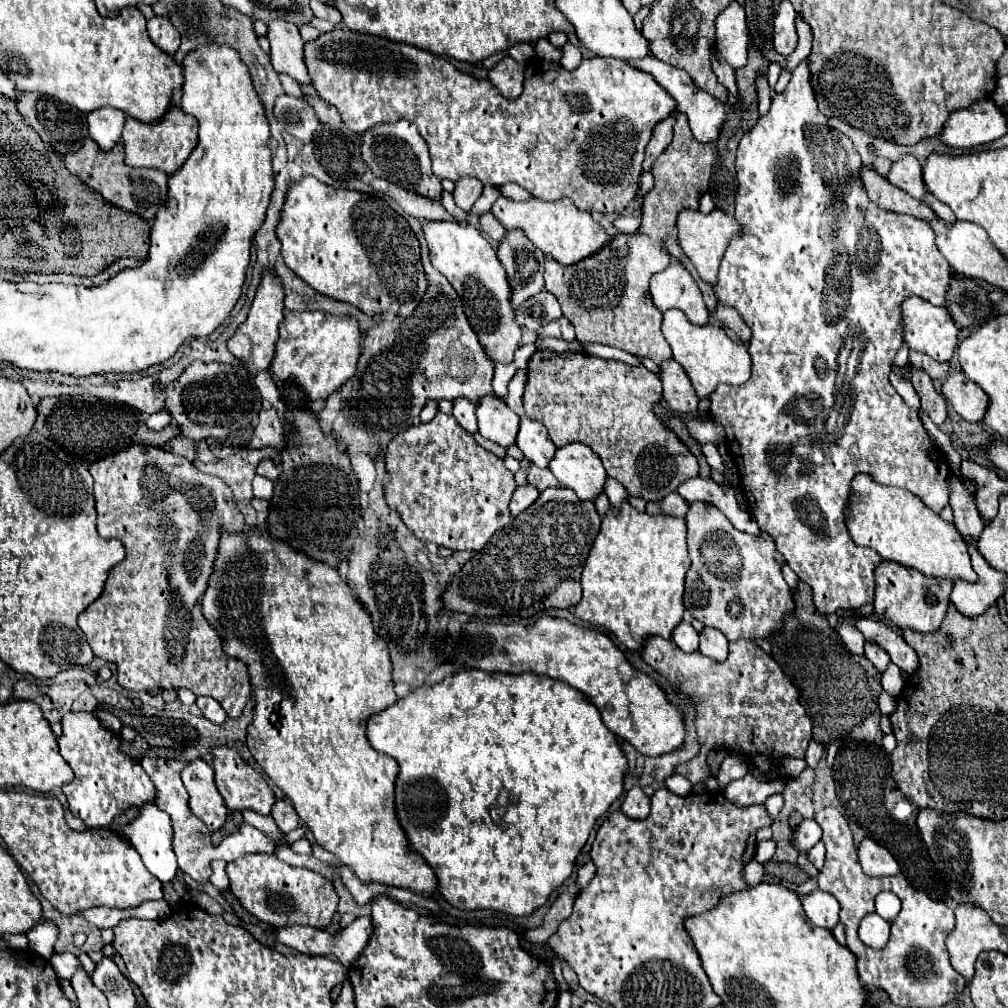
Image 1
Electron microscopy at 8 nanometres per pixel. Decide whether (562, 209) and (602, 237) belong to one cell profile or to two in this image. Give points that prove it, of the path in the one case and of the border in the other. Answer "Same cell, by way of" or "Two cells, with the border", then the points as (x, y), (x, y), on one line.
Same cell, by way of (577, 231)

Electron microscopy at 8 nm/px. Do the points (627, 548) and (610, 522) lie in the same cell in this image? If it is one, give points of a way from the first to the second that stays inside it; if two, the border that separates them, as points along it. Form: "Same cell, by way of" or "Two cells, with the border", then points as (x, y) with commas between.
Same cell, by way of (617, 537)

